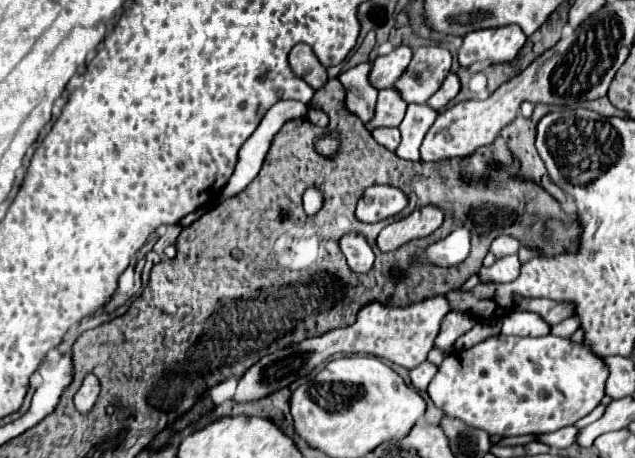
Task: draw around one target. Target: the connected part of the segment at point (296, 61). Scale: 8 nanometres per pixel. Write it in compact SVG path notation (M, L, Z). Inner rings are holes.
M297 44L291 52L289 52L289 64L293 68L293 72L297 76L301 76L313 90L319 90L325 82L327 82L327 76L325 76L325 68L321 68L317 56L313 56L313 50L307 46L307 44ZM317 74L321 74L321 80L317 78ZM311 78L317 78L315 82L311 82Z

